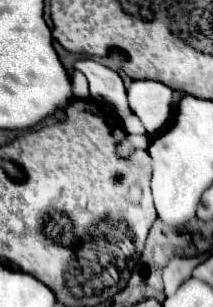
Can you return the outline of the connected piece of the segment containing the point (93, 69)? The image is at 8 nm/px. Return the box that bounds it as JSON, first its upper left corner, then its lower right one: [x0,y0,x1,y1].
[75,58,131,118]

